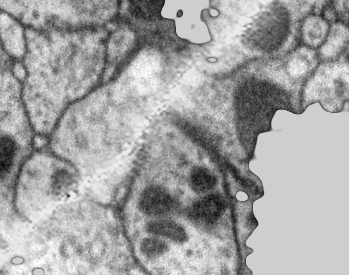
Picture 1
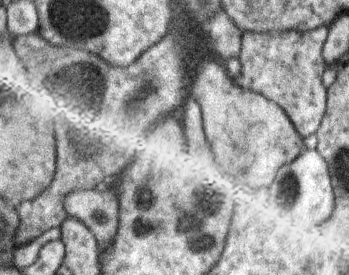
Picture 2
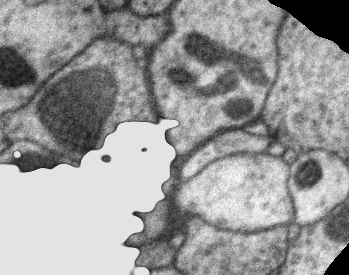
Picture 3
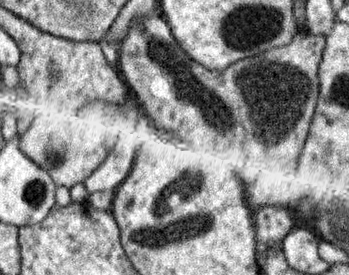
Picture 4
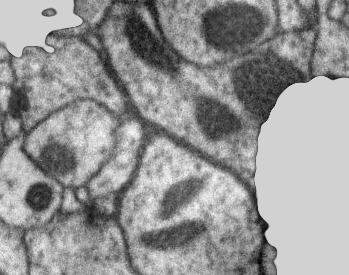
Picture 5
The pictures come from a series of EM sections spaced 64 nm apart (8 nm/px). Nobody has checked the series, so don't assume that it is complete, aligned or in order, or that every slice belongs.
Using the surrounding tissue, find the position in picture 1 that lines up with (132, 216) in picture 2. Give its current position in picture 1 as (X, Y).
(219, 219)

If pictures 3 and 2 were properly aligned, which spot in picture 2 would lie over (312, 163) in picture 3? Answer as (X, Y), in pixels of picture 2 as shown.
(287, 206)

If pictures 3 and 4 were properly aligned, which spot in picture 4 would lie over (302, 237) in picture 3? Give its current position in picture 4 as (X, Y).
(4, 138)

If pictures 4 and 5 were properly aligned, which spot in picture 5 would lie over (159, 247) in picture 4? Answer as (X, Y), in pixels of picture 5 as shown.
(166, 249)

